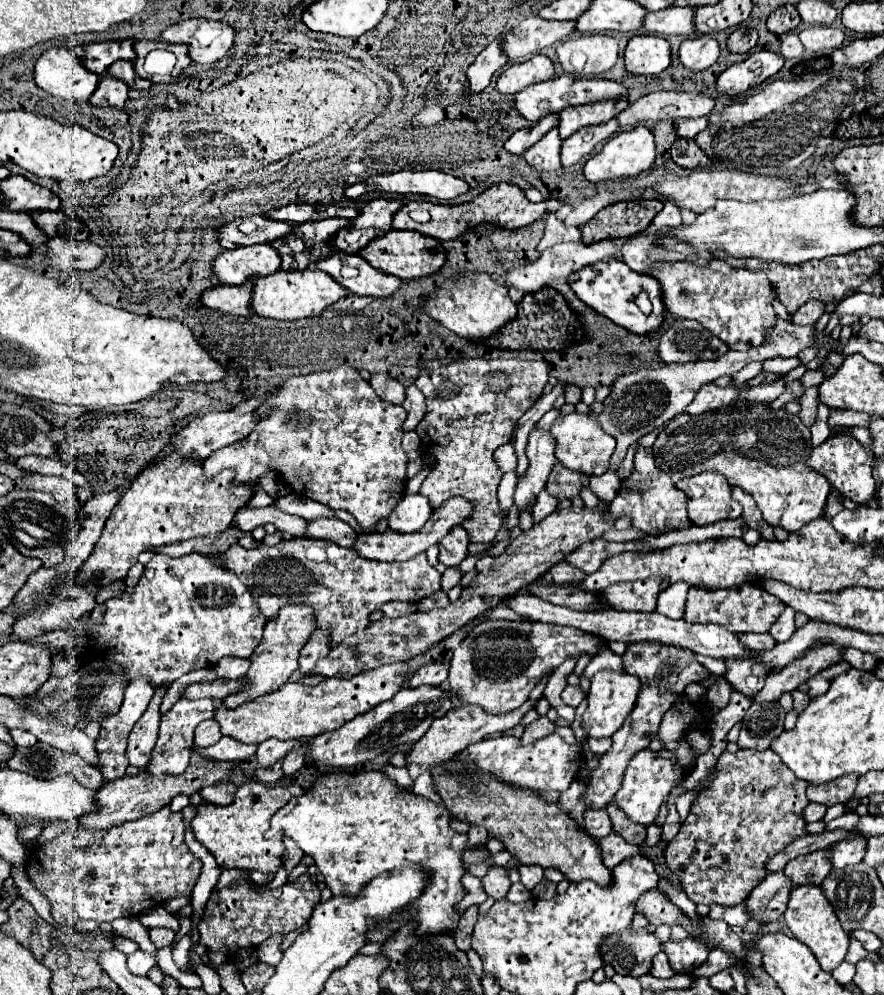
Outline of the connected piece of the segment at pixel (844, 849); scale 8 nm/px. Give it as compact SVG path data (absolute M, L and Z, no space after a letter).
M841 840L831 850L831 866L835 870L843 870L845 866L859 864L865 858L867 840Z

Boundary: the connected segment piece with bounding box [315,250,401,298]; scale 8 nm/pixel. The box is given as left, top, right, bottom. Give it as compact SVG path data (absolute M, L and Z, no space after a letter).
M335 250L331 252L331 256L327 256L327 260L319 260L319 264L315 266L337 280L345 290L359 296L385 298L401 286L399 278L379 272L361 256L349 252Z

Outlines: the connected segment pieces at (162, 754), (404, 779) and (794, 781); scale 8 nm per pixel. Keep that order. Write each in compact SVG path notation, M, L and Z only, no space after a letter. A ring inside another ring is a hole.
M181 698L177 704L161 716L159 726L159 740L151 752L150 763L143 769L152 776L163 776L163 774L183 774L189 766L189 756L193 748L193 732L199 726L199 722L213 718L213 700L201 698L201 700L187 700Z
M387 764L387 766L383 766L381 770L383 770L385 776L389 776L395 784L399 784L399 786L403 786L403 788L413 788L413 784L415 784L415 782L411 780L407 768L395 768L395 766Z
M725 750L725 752L719 756L715 780L713 780L711 786L709 786L707 790L703 790L703 792L699 794L699 798L693 802L689 816L683 820L683 824L681 824L681 828L679 828L679 834L677 834L677 836L667 844L667 848L665 848L667 866L669 866L669 870L671 870L673 874L679 876L685 894L687 894L695 904L707 904L707 906L711 906L711 904L735 906L735 904L743 902L743 900L749 896L749 892L765 878L765 864L767 864L767 860L771 860L775 854L779 854L791 840L795 840L795 838L799 838L799 836L805 834L805 824L807 824L807 822L803 820L803 808L809 804L809 800L807 800L807 796L805 796L805 790L807 790L807 782L799 780L799 778L779 760L779 756L777 756L773 750L763 750L763 752L757 752L757 750L737 750L735 754L731 754L731 752Z

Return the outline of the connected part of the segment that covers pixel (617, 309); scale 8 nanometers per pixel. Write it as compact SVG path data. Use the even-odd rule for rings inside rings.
M609 260L609 262L599 262L599 264L593 264L593 266L581 268L581 278L569 282L569 286L573 288L577 298L581 302L585 302L589 308L593 308L597 314L613 320L615 324L619 324L619 326L635 332L635 334L653 332L663 322L665 306L663 306L663 300L661 300L661 286L659 286L659 282L655 278L651 278L651 276L643 276L643 274L633 272L621 260ZM641 292L647 292L647 296L649 296L649 300L653 304L651 314L643 314L639 310L639 306L635 304L635 298Z

